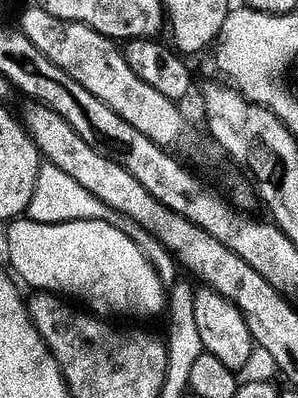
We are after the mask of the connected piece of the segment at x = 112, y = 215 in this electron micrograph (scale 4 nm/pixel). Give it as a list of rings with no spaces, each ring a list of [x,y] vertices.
[[[46,163],[41,166],[38,181],[35,185],[34,197],[31,199],[31,204],[28,206],[26,213],[30,219],[42,224],[69,223],[72,220],[106,221],[112,228],[119,229],[130,237],[138,249],[142,249],[143,255],[154,265],[155,271],[159,273],[160,280],[166,287],[172,286],[176,279],[177,261],[163,243],[148,233],[146,228],[137,223],[135,219],[108,207],[98,197],[92,195],[80,183],[74,181],[72,177],[66,175],[64,171],[60,171],[54,165]]]

